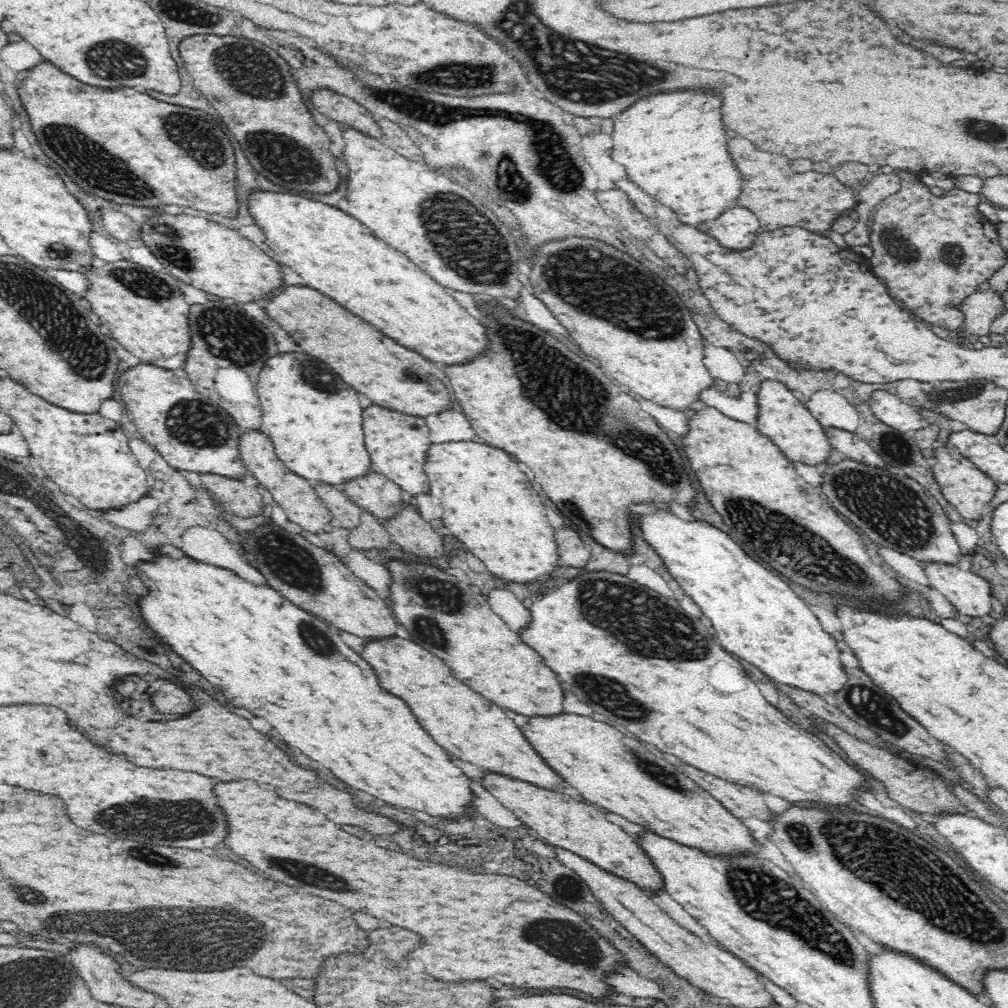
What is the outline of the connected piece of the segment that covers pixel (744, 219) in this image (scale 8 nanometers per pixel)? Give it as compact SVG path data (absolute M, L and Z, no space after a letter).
M737 205L722 212L718 219L709 224L708 234L715 238L720 246L736 252L752 248L760 230L758 217L748 209Z

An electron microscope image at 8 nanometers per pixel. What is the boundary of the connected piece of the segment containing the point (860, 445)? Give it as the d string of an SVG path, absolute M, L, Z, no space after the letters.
M826 428L826 432L830 444L838 452L842 452L846 458L850 458L854 462L862 462L862 464L872 466L872 468L880 468L880 470L888 468L888 464L874 450L874 447L856 433L840 428Z

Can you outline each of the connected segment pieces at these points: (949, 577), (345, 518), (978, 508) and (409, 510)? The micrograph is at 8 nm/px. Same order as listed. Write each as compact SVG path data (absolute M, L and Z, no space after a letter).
M924 562L924 571L932 587L970 618L990 616L994 610L994 585L982 577L957 566Z
M316 488L315 493L328 507L331 516L340 521L341 527L351 531L359 530L362 524L359 515L362 510L340 488Z
M951 445L936 452L938 464L934 466L934 477L942 489L944 498L957 510L961 516L970 520L984 518L984 506L999 492L997 481L982 472L969 458L960 454Z
M410 503L400 512L398 518L384 522L382 528L402 552L416 558L430 560L440 558L447 552L442 537L434 532L434 527L424 521L419 511Z

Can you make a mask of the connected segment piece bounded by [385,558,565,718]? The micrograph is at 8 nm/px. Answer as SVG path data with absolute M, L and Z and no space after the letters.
M388 558L385 566L394 577L394 584L390 588L390 606L397 622L407 630L410 640L439 656L453 670L456 679L503 709L528 718L550 718L565 714L564 684L560 682L558 674L544 664L544 657L536 649L517 632L508 629L508 625L496 616L482 587L470 586L470 582L462 582L456 575L444 574L444 570L422 562Z

